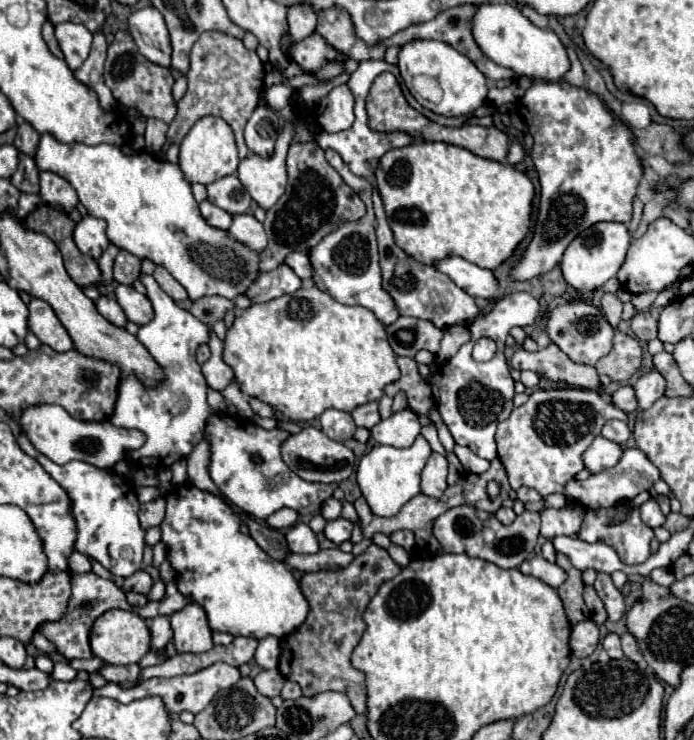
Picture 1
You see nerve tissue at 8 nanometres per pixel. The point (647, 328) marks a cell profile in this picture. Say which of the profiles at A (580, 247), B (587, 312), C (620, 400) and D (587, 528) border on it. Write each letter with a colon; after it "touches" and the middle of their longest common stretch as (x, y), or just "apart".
A: apart
B: apart
C: apart
D: apart

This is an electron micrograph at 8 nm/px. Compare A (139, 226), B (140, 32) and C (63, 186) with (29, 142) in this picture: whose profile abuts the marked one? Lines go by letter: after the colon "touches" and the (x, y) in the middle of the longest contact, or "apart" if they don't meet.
A: touches (37, 146)
B: apart
C: apart

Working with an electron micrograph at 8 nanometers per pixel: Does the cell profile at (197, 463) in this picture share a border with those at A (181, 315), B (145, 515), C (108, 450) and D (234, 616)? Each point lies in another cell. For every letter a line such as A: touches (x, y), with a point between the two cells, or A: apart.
A: touches (194, 447)
B: apart
C: apart
D: touches (203, 489)

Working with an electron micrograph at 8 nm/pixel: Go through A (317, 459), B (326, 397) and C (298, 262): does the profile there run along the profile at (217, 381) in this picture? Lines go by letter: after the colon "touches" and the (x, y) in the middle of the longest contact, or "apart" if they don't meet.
A: apart
B: touches (227, 363)
C: apart

